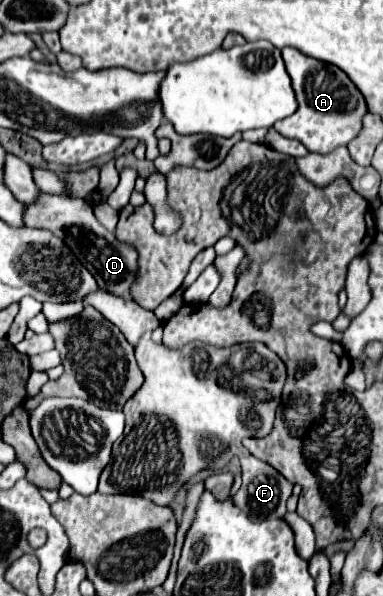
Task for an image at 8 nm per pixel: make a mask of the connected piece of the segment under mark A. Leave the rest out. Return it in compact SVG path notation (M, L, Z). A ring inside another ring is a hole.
M284 47L282 59L296 91L298 111L286 119L276 121L274 129L288 139L300 141L308 151L314 153L330 153L338 145L348 145L358 135L362 117L366 115L366 101L362 93L354 87L342 69L312 59L294 47Z

